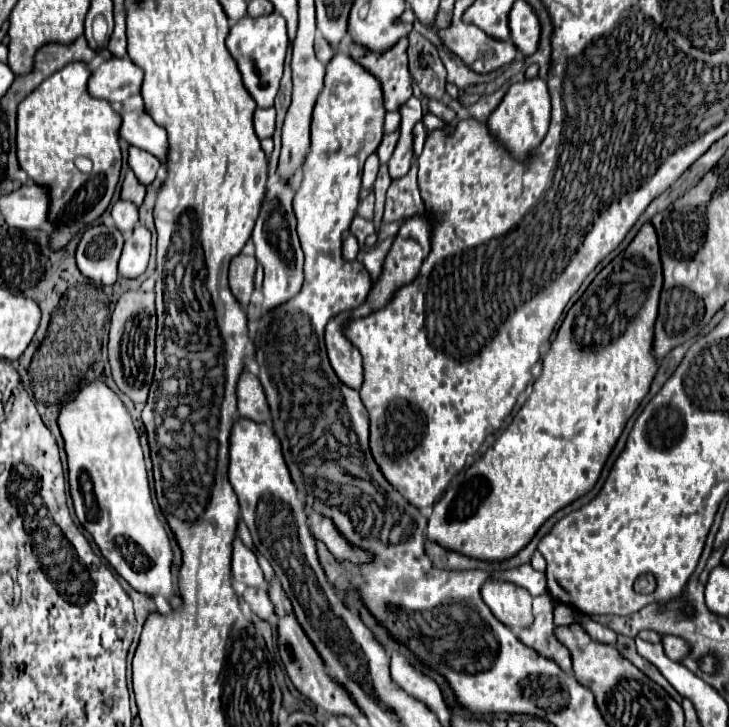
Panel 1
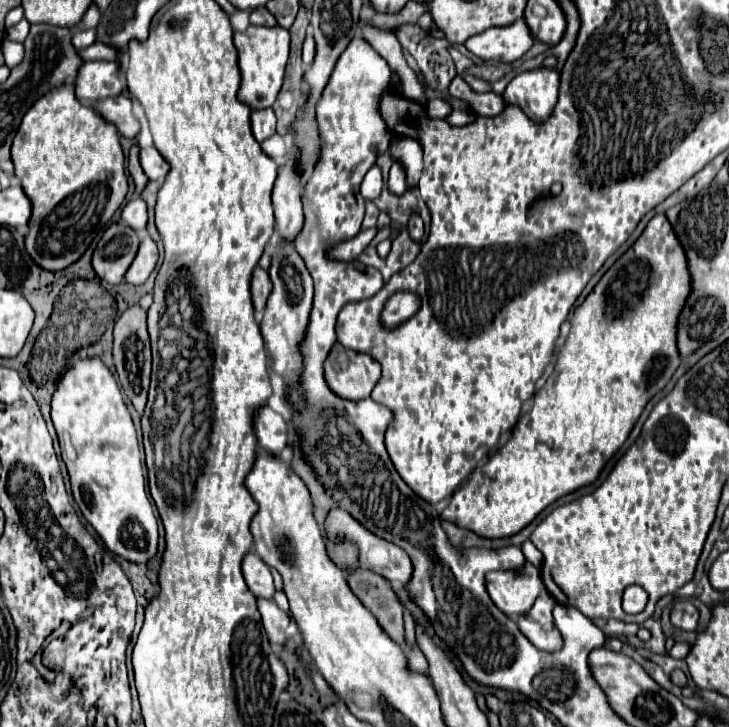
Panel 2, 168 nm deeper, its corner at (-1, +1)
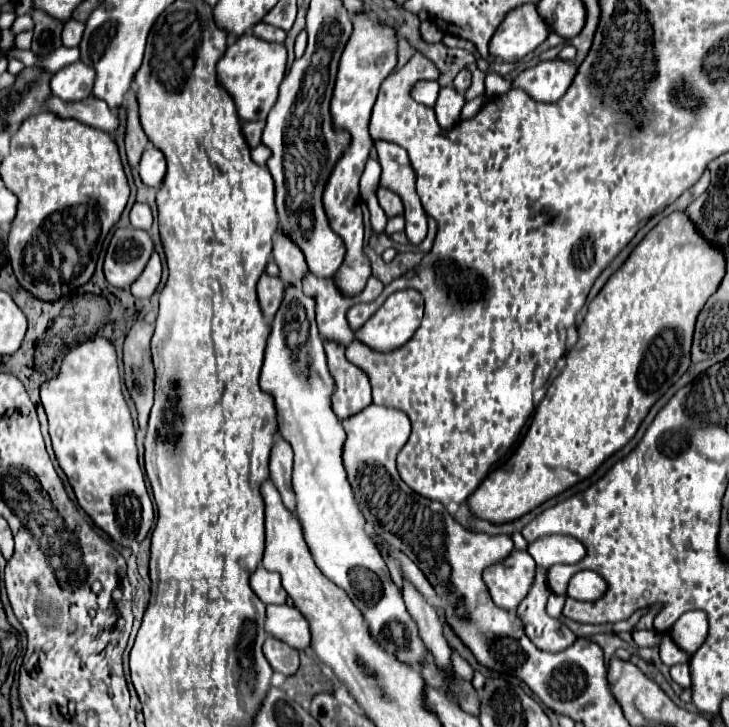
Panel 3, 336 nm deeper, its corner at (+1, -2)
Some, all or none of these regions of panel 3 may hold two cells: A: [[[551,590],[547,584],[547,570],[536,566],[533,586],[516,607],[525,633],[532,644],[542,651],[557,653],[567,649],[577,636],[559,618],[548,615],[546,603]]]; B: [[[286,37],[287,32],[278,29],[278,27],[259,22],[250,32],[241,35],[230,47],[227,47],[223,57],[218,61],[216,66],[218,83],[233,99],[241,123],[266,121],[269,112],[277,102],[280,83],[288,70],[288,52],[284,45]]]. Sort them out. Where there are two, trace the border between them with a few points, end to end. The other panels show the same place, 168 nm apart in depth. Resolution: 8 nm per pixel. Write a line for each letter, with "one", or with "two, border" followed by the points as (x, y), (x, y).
A: one
B: two, border (250, 31), (265, 41), (283, 44)

